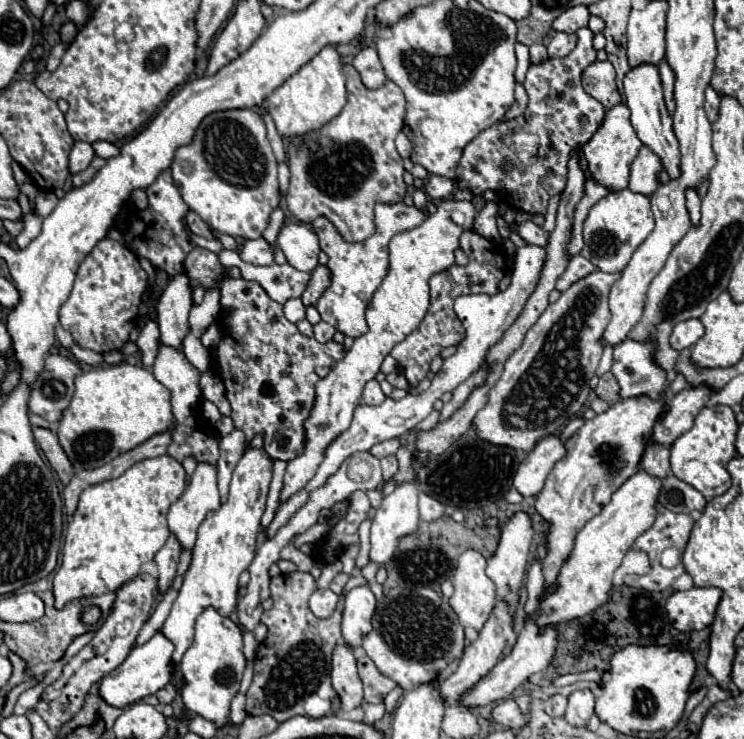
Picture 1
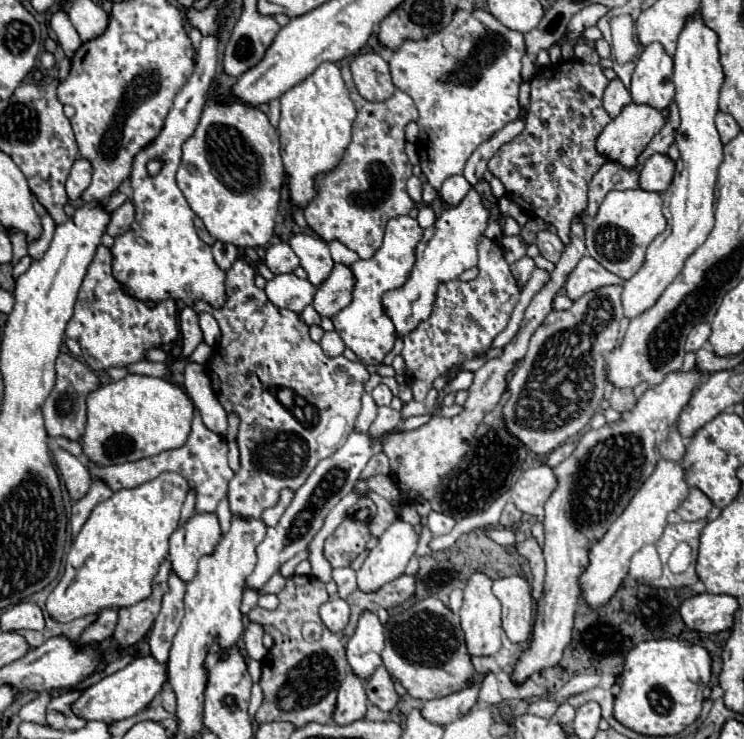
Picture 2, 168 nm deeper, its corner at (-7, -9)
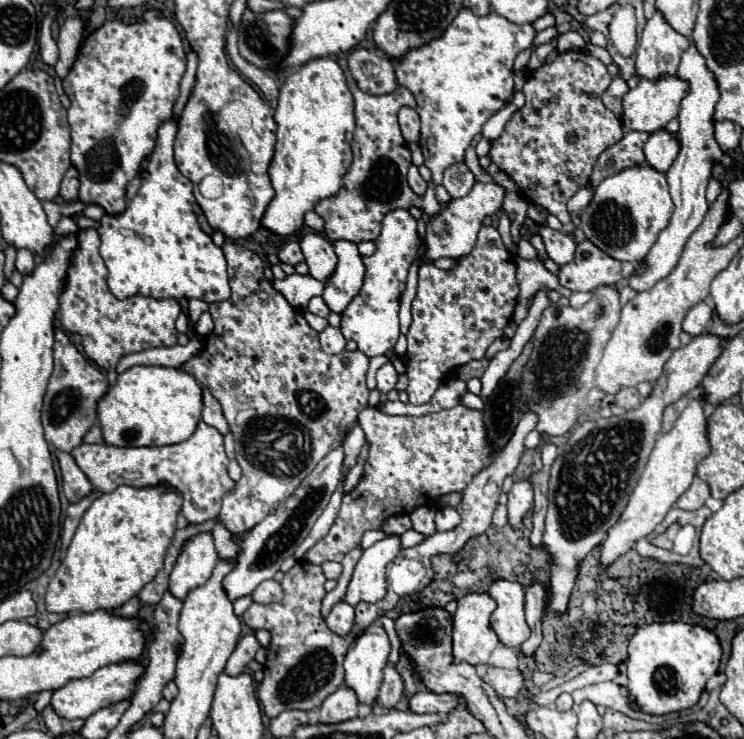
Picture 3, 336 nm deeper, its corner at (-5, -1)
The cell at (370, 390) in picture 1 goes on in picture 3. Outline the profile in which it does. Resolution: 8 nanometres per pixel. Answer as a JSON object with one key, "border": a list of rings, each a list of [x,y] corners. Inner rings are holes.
{"border":[[[387,361],[387,363],[377,371],[377,389],[379,389],[381,393],[391,391],[391,389],[395,387],[395,383],[397,383],[397,377],[399,377],[399,373],[395,371],[393,363]]]}

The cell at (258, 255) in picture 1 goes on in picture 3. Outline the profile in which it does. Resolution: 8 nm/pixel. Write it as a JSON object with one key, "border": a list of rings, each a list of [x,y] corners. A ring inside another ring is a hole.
{"border":[[[287,241],[281,251],[279,251],[279,259],[283,263],[289,263],[289,265],[297,265],[303,261],[303,253],[301,253],[301,247],[295,243],[295,241]]]}

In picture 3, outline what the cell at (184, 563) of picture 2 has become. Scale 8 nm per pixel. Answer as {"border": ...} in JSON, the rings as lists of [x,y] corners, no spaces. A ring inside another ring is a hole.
{"border":[[[199,533],[191,537],[183,545],[183,551],[171,571],[169,593],[183,601],[191,589],[203,585],[211,577],[217,561],[219,557],[211,533]]]}

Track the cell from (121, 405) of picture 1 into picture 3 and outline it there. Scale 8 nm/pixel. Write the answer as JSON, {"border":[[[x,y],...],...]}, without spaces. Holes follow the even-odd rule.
{"border":[[[131,367],[99,401],[97,419],[107,445],[175,445],[193,435],[201,409],[203,389],[189,373],[173,367]]]}

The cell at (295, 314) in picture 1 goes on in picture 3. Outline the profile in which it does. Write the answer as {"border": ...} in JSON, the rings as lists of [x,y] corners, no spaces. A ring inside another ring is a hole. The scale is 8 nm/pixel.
{"border":[[[313,297],[313,299],[309,301],[309,305],[307,305],[307,311],[315,313],[315,315],[319,315],[319,317],[327,317],[327,315],[331,313],[331,311],[327,309],[323,297]]]}

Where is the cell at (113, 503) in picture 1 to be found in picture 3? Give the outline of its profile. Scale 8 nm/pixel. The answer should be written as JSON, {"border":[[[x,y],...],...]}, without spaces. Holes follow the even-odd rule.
{"border":[[[121,485],[113,493],[97,497],[85,511],[67,555],[47,587],[47,611],[91,613],[97,609],[117,609],[135,597],[163,567],[179,511],[181,495],[165,485],[149,489]]]}

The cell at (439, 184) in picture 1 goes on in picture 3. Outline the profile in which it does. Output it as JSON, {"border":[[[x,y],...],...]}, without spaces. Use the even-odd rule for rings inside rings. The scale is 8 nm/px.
{"border":[[[455,163],[451,167],[445,169],[445,177],[443,177],[443,187],[449,191],[449,195],[453,199],[457,197],[465,197],[471,187],[475,185],[475,177],[473,173],[467,169],[465,163]]]}

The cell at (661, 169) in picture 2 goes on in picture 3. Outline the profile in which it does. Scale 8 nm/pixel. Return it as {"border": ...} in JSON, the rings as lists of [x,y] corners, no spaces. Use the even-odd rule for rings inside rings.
{"border":[[[659,129],[659,131],[651,133],[645,143],[645,159],[653,169],[665,173],[671,167],[671,163],[675,161],[679,147],[681,145],[679,145],[677,133],[669,133],[667,129]]]}

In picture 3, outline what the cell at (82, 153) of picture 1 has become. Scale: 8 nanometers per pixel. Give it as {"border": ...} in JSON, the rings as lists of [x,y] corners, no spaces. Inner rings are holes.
{"border":[[[71,167],[63,181],[61,181],[61,191],[59,195],[65,199],[65,201],[75,201],[77,199],[77,191],[79,191],[79,173],[75,167]]]}

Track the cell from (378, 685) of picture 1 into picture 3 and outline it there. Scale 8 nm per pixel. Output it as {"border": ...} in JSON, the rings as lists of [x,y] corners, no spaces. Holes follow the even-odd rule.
{"border":[[[387,665],[387,667],[385,667],[383,685],[381,685],[381,691],[379,691],[379,699],[377,699],[377,701],[379,701],[383,707],[393,709],[393,707],[399,703],[399,699],[403,697],[403,691],[405,691],[405,687],[403,687],[401,675],[395,671],[395,667]]]}

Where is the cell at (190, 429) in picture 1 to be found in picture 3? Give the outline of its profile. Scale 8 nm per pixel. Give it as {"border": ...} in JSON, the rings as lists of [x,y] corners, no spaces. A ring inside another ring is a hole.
{"border":[[[199,423],[195,433],[177,445],[165,447],[113,447],[83,443],[71,451],[79,469],[87,475],[95,491],[111,493],[119,485],[157,487],[165,483],[183,497],[183,515],[189,523],[205,523],[215,519],[221,509],[221,499],[231,493],[235,481],[227,475],[229,459],[223,449],[223,437],[207,423]]]}

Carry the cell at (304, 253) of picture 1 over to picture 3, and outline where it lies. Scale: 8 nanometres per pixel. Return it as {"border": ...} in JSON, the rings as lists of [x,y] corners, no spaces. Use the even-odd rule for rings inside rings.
{"border":[[[307,233],[301,239],[301,249],[305,255],[305,263],[309,265],[311,277],[319,281],[327,281],[337,265],[337,255],[333,245],[319,233]]]}

